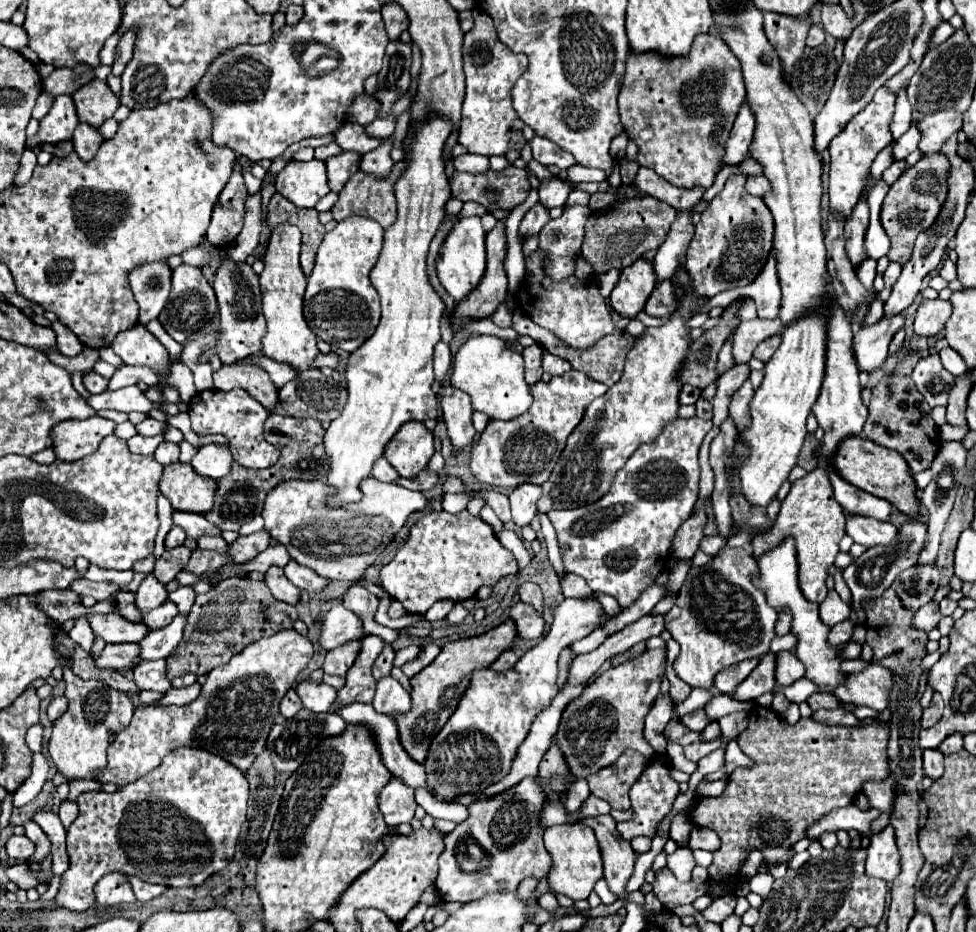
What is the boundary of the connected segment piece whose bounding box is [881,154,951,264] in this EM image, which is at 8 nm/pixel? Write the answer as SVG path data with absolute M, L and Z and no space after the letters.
M931 154L921 158L915 166L907 168L899 180L891 186L889 194L885 196L885 202L881 206L881 224L891 238L891 250L887 254L889 262L899 262L905 264L911 260L911 250L913 242L919 236L919 232L927 230L933 226L937 220L943 202L947 200L947 190L949 190L949 160L943 154Z

